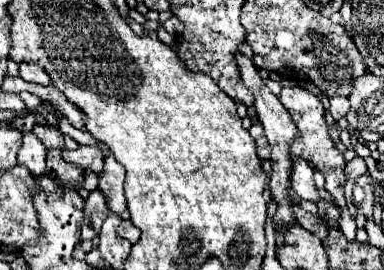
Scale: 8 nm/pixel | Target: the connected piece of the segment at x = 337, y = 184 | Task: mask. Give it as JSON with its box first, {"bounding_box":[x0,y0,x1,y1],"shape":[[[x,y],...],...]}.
{"bounding_box":[279,85,355,239],"shape":[[[293,85],[293,87],[283,87],[281,89],[281,95],[279,95],[279,101],[285,105],[285,109],[291,113],[291,119],[293,123],[297,125],[297,139],[293,141],[293,155],[295,157],[301,157],[305,159],[313,169],[321,171],[325,175],[325,189],[331,193],[331,199],[333,203],[339,207],[339,227],[341,231],[347,235],[347,239],[355,239],[355,221],[353,221],[353,215],[347,207],[347,201],[345,201],[345,193],[343,193],[343,183],[345,183],[345,159],[341,155],[341,151],[335,147],[335,143],[331,141],[329,137],[329,131],[327,131],[327,123],[325,123],[325,109],[319,101],[317,95],[313,95],[311,91],[299,87],[299,85]]]}

